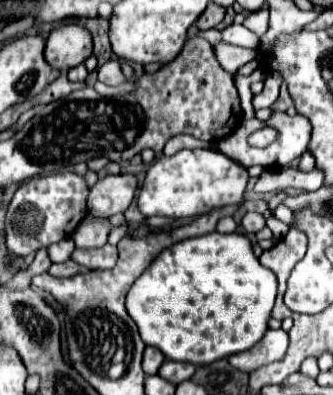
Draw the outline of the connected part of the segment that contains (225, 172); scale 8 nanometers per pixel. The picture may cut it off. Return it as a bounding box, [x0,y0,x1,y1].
[138,149,248,219]

